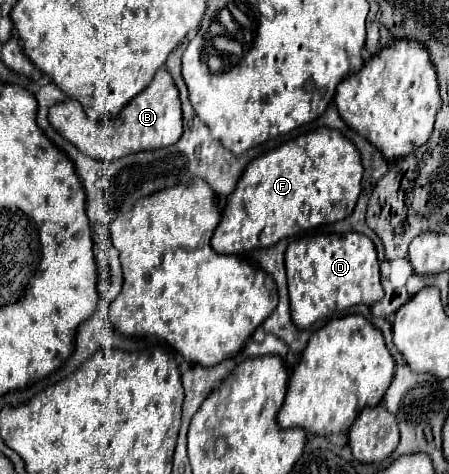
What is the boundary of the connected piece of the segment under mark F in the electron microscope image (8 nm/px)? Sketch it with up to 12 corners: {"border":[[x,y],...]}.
{"border":[[319,128],[255,158],[211,238],[267,248],[345,220],[361,154]]}

